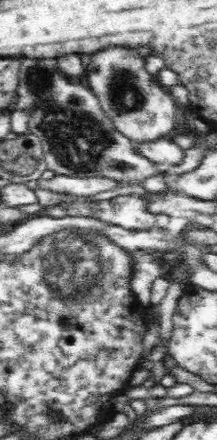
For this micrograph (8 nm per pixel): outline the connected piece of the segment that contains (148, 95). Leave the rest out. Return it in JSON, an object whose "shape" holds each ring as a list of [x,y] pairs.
{"shape":[[[114,44],[86,56],[86,74],[83,75],[98,99],[100,110],[112,120],[114,130],[133,143],[169,137],[174,133],[176,116],[180,112],[168,89],[156,81],[157,75],[146,72],[144,60],[135,48]]]}

